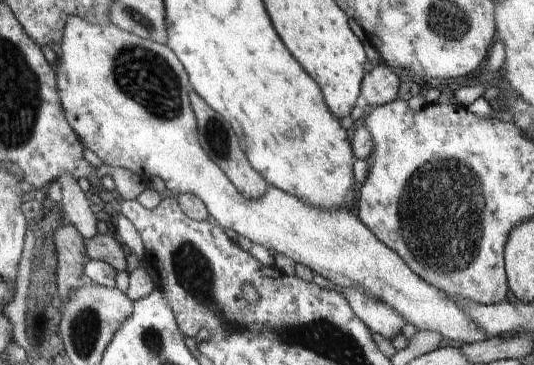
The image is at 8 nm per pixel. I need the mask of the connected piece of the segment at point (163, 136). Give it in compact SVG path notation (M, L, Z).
M72 16L67 20L62 42L60 44L62 49L61 58L58 57L55 65L55 73L58 94L64 109L65 117L67 118L69 125L73 128L73 131L75 131L80 137L80 140L85 147L91 149L91 151L93 151L104 164L113 166L114 168L128 169L139 175L139 177L141 177L141 175L161 177L169 191L178 194L191 194L197 196L208 209L209 215L214 217L215 221L217 221L219 226L224 230L233 229L235 233L247 237L252 243L258 243L259 245L263 245L265 249L275 249L277 253L287 255L287 257L293 259L296 264L303 264L305 267L312 269L313 273L325 277L325 279L328 279L333 285L339 285L343 288L357 288L359 291L365 292L368 296L381 300L389 307L397 310L397 313L400 314L406 323L411 323L413 327L416 327L417 331L437 332L443 337L445 343L456 344L457 346L465 344L471 345L483 342L484 339L491 338L488 337L485 330L482 330L482 327L479 327L477 323L475 323L465 311L461 309L461 306L456 305L456 301L452 297L450 298L445 292L441 292L430 283L424 282L414 271L411 271L405 261L403 261L395 251L389 249L384 243L381 243L381 240L377 239L377 236L373 235L373 232L369 231L369 228L361 221L361 218L353 214L353 212L341 208L338 210L320 210L311 207L309 204L303 203L300 199L297 199L288 193L283 193L283 191L273 186L269 186L267 193L259 200L248 200L244 195L241 195L233 183L229 181L229 178L221 171L221 168L216 163L213 163L212 159L209 159L209 156L203 151L203 148L199 143L196 117L188 96L189 92L192 90L192 85L183 64L179 61L179 58L175 53L169 49L168 45L164 46L155 43L154 41L145 41L145 39L141 39L138 35L126 32L124 29L117 27L113 23L106 26L96 26L77 16Z

